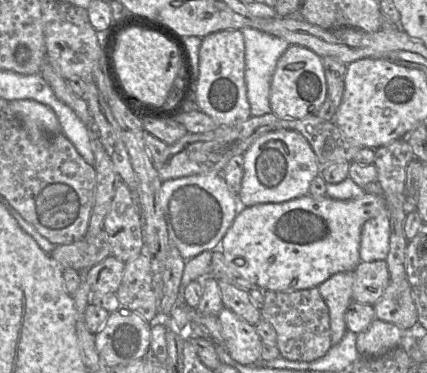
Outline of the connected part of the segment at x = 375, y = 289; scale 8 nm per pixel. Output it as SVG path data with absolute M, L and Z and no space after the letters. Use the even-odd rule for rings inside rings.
M384 260L360 262L354 270L352 299L374 306L390 282L388 266Z

